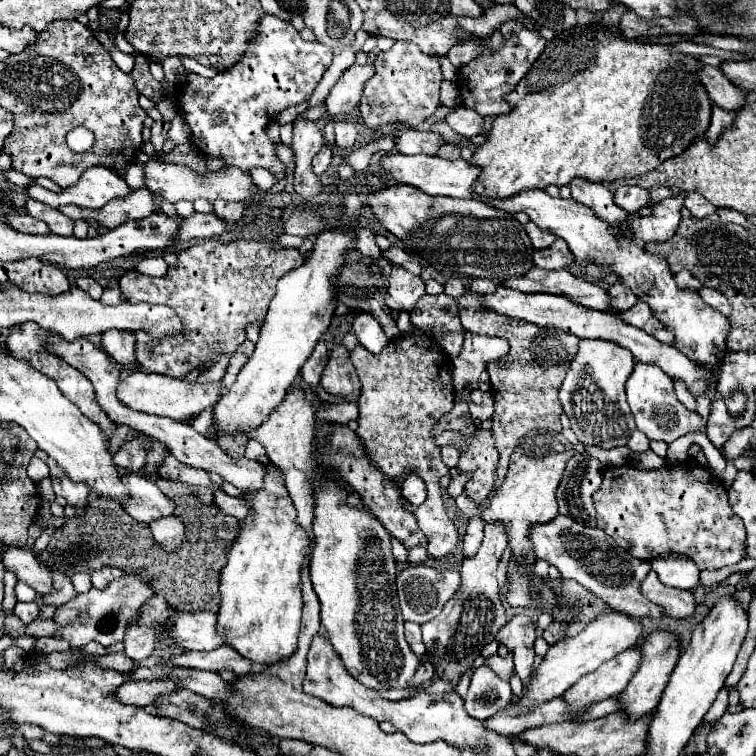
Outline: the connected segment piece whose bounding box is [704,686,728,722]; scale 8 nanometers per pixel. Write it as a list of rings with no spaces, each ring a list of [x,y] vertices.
[[[726,686],[718,692],[718,698],[714,700],[714,704],[710,706],[710,710],[706,712],[706,716],[704,716],[704,722],[714,722],[714,720],[718,720],[724,712],[726,712],[726,708],[728,708],[728,690],[726,690]]]

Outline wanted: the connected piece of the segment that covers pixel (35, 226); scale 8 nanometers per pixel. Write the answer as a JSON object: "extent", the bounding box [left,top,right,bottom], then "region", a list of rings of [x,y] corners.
{"extent":[6,214,50,234],"region":[[[12,214],[6,220],[14,230],[28,232],[28,234],[50,234],[48,226],[36,218],[30,218],[30,214]]]}

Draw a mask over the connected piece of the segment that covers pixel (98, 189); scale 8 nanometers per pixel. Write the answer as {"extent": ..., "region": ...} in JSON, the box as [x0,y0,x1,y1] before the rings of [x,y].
{"extent":[28,166,130,210],"region":[[[104,166],[86,168],[74,186],[64,188],[60,193],[50,192],[48,198],[46,188],[41,186],[28,188],[28,196],[46,202],[52,208],[60,208],[64,204],[76,204],[92,210],[100,210],[112,198],[126,196],[128,192],[130,188],[124,182],[124,178],[118,178],[118,174],[106,170]]]}

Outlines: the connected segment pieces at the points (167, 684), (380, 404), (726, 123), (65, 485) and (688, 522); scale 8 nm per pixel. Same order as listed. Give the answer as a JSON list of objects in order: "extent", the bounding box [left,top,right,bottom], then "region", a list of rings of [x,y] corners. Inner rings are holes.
[{"extent":[116,678,182,706],"region":[[[158,678],[158,682],[126,682],[116,690],[118,700],[124,704],[134,704],[134,706],[150,706],[158,696],[162,694],[172,694],[182,686],[176,686],[172,678]]]},{"extent":[350,294,466,558],"region":[[[424,294],[418,300],[418,306],[410,312],[410,318],[414,330],[390,340],[380,354],[370,354],[360,344],[350,352],[352,364],[362,382],[358,398],[360,428],[356,432],[362,438],[366,452],[388,478],[398,478],[406,470],[412,470],[426,482],[427,498],[414,514],[420,530],[430,540],[426,548],[428,554],[432,558],[446,558],[458,546],[458,530],[444,510],[440,478],[446,476],[450,468],[440,456],[440,446],[436,444],[432,430],[454,406],[454,384],[448,368],[450,356],[436,338],[452,332],[466,334],[466,330],[462,330],[456,300],[446,294]]]},{"extent":[706,106,734,146],"region":[[[714,106],[714,108],[712,108],[712,122],[710,122],[710,128],[708,128],[708,132],[706,132],[708,144],[710,144],[710,146],[716,146],[720,134],[722,134],[724,130],[728,130],[728,128],[732,126],[732,122],[734,122],[734,114],[722,110],[720,106]]]},{"extent":[46,458,88,518],"region":[[[48,458],[46,460],[48,468],[50,468],[50,476],[52,476],[52,484],[54,484],[54,494],[62,496],[70,506],[76,508],[76,518],[82,518],[82,514],[86,512],[86,500],[88,500],[88,488],[84,484],[74,484],[70,482],[70,478]]]},{"extent":[592,464,746,570],"region":[[[624,464],[606,470],[604,484],[592,496],[596,506],[598,528],[612,536],[618,546],[630,552],[638,560],[654,560],[660,554],[686,554],[692,558],[700,570],[706,568],[724,568],[734,566],[744,558],[746,532],[742,520],[730,510],[726,490],[720,484],[720,478],[704,466],[684,466],[684,464],[666,464],[660,470],[642,470],[634,464]]]}]

